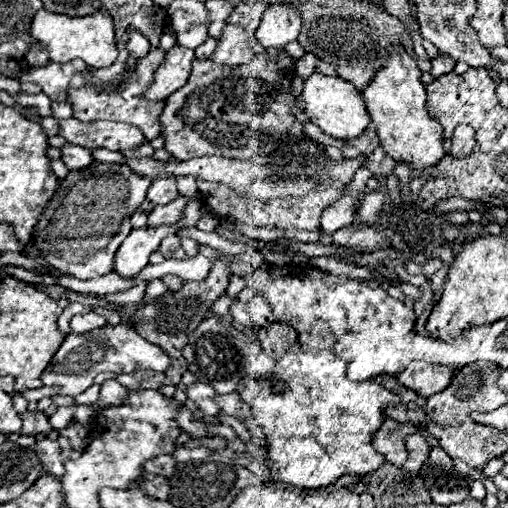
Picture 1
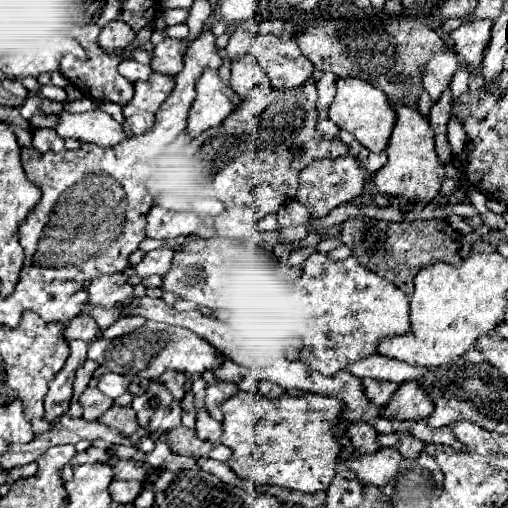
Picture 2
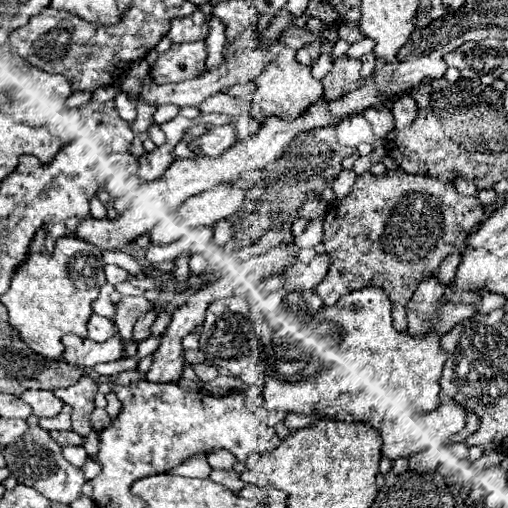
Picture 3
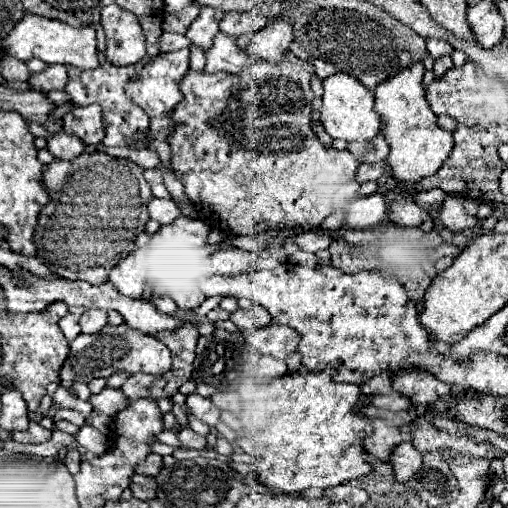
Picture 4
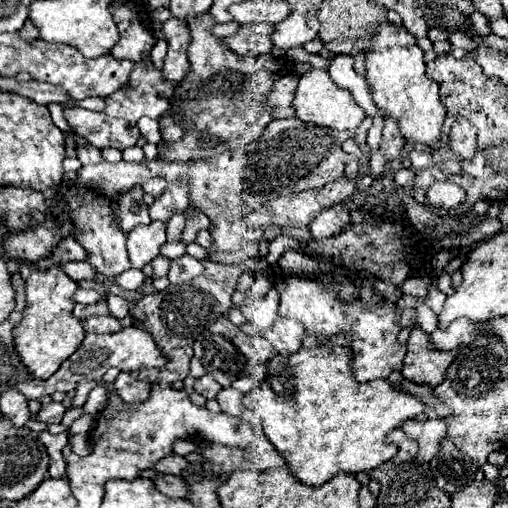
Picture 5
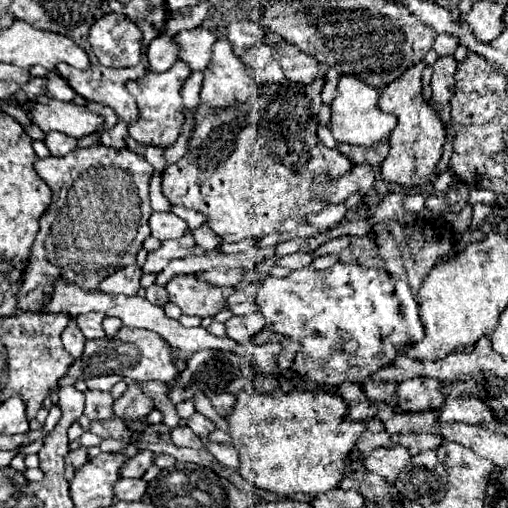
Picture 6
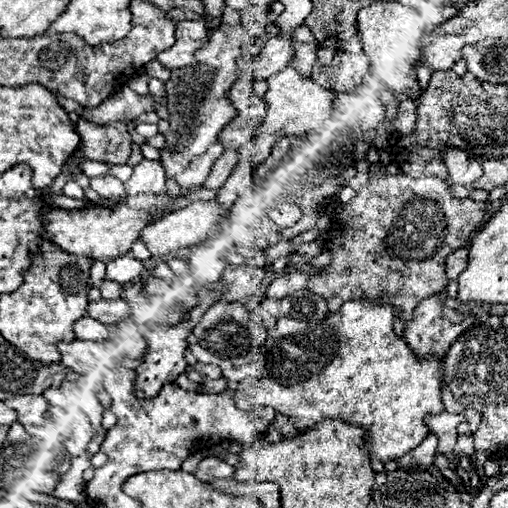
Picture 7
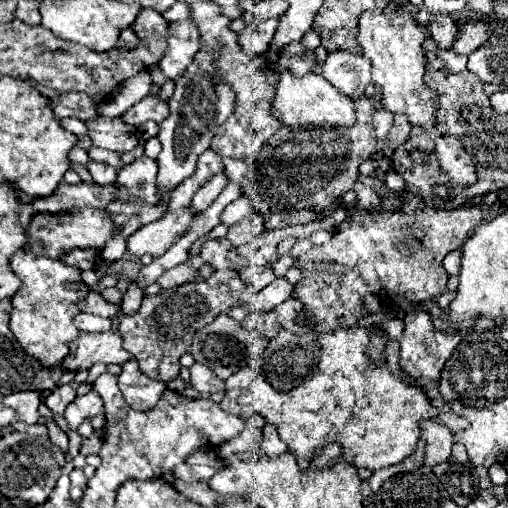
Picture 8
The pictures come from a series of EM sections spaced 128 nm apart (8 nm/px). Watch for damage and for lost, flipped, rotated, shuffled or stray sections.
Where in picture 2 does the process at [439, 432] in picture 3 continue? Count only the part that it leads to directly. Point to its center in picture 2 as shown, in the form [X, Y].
[377, 469]

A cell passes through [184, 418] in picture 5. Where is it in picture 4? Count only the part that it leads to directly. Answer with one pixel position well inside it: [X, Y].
[104, 479]

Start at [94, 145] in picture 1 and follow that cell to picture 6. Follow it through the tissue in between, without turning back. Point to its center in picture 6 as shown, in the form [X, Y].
[109, 118]

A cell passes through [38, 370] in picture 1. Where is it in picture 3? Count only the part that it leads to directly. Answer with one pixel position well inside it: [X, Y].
[51, 295]

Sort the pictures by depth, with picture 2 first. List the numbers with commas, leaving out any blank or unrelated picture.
2, 6, 4, 1, 5, 8, 7, 3

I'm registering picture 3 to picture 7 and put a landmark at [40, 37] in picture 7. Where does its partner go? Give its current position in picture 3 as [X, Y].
[40, 28]

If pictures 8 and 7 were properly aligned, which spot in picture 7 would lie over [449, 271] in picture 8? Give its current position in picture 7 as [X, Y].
[453, 266]

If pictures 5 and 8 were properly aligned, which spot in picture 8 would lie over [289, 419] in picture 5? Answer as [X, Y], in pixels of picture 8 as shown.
[285, 416]

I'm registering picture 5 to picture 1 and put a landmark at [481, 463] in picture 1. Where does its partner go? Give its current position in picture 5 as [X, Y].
[483, 455]

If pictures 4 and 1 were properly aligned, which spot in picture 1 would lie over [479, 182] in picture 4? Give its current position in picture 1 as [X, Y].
[470, 185]

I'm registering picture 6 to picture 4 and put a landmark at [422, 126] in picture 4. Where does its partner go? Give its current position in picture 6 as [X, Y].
[423, 119]

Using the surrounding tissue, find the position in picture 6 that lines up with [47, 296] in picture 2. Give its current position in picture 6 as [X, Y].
[51, 296]

